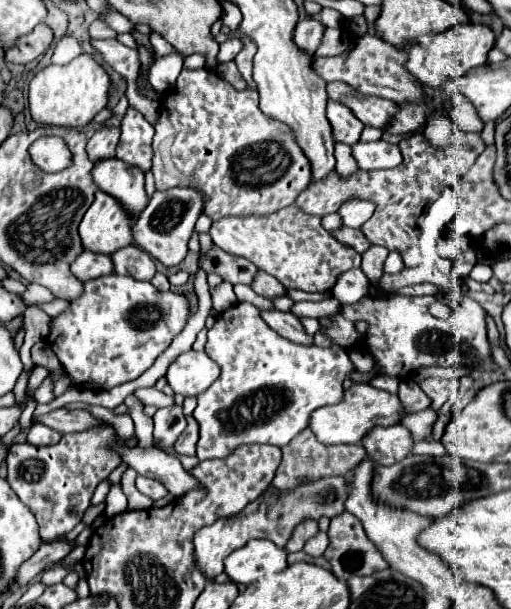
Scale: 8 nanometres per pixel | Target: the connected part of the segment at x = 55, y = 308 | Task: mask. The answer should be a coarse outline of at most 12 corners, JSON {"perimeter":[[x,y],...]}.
{"perimeter":[[54,299],[44,305],[35,305],[51,317],[66,310],[69,302]]}

